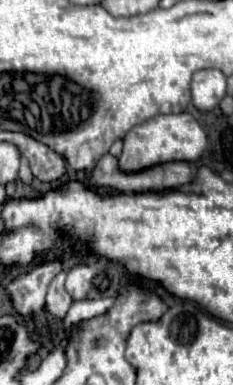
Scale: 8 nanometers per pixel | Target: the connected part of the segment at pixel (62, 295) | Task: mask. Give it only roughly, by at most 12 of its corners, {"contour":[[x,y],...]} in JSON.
{"contour":[[66,271],[58,273],[46,295],[46,309],[64,317],[72,297],[64,287]]}

